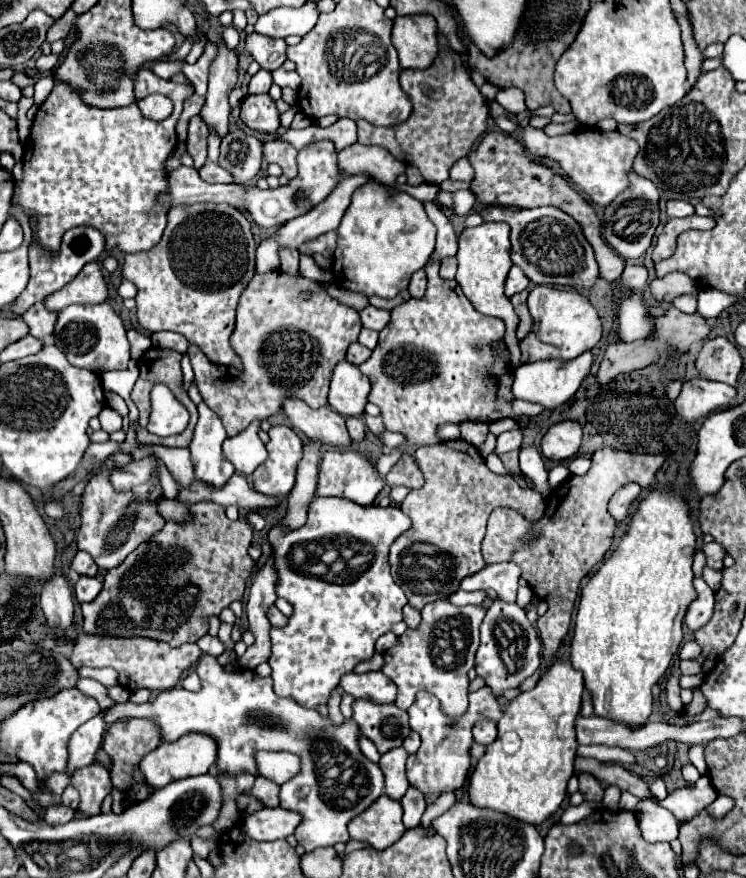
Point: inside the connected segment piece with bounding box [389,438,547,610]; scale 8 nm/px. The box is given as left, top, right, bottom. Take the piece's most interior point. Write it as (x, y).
(449, 514)

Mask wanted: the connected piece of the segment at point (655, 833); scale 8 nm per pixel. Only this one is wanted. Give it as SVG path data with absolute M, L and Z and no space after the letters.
M639 802L635 806L635 818L639 820L641 836L655 844L655 842L671 842L679 834L679 822L677 818L665 810L657 802Z

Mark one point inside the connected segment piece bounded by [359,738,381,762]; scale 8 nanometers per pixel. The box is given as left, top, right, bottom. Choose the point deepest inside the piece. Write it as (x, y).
(367, 746)

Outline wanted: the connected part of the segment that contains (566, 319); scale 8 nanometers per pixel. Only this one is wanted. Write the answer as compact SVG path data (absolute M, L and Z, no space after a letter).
M535 286L529 292L527 304L531 316L535 318L535 326L531 336L521 342L523 362L549 360L549 358L571 360L577 358L581 352L591 350L601 340L601 320L597 310L574 288L559 290L551 286Z

